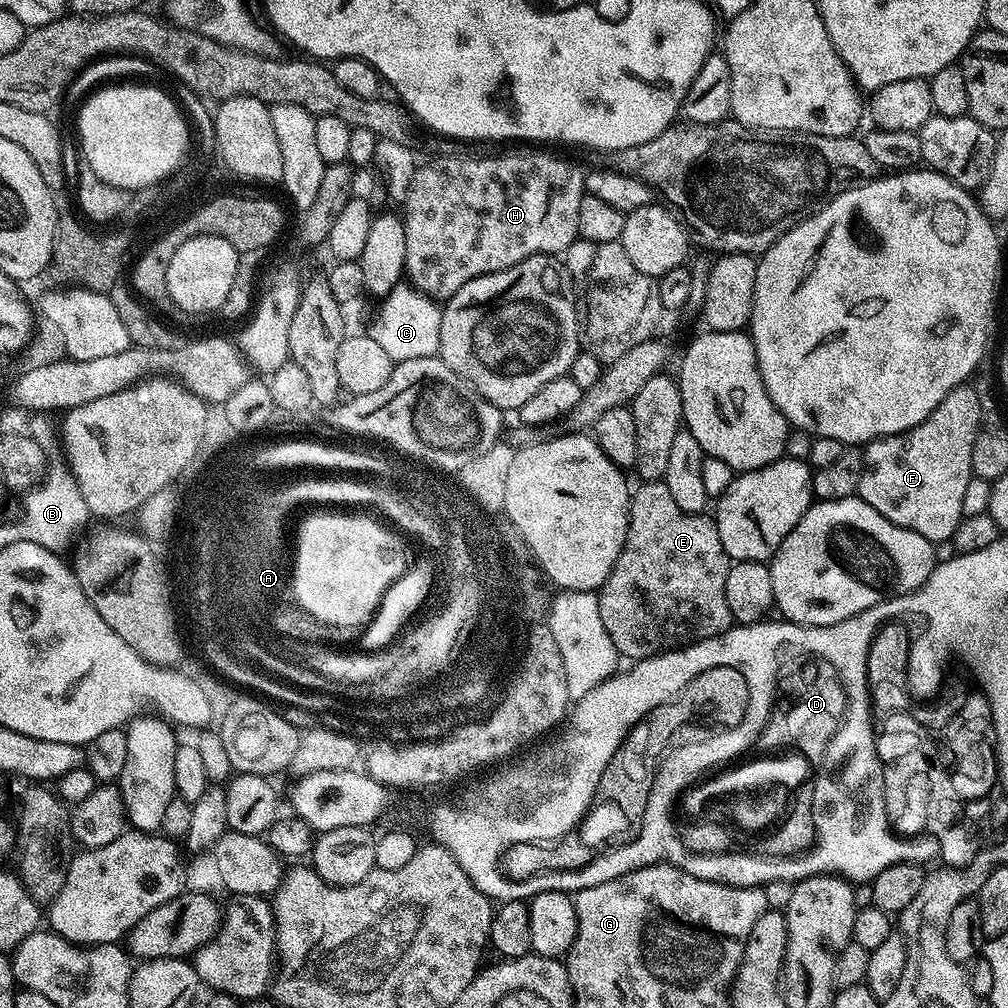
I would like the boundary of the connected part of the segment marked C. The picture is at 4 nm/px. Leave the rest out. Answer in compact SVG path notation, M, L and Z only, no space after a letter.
M408 282L397 283L396 287L383 297L380 313L370 328L370 335L393 362L406 359L436 356L440 351L441 305L431 296Z

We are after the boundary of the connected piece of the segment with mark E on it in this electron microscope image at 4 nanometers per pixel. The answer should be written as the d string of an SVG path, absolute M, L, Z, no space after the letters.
M650 480L639 485L641 488L631 493L628 506L628 533L622 554L618 554L618 562L614 562L614 570L606 578L603 587L603 616L604 622L611 633L611 642L614 642L617 653L621 657L629 656L629 661L645 660L651 656L661 656L663 652L674 652L678 648L689 648L691 644L702 642L706 638L721 636L729 628L733 627L734 621L730 614L730 606L726 602L726 574L730 567L730 561L726 550L722 546L722 538L718 538L715 519L709 518L704 514L693 514L683 512L674 502L670 490L665 486L663 480Z

